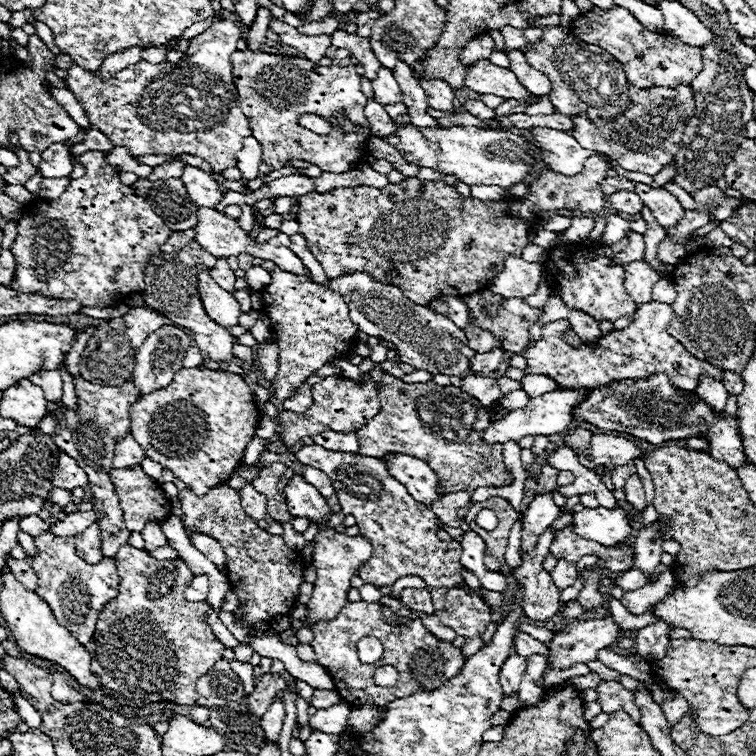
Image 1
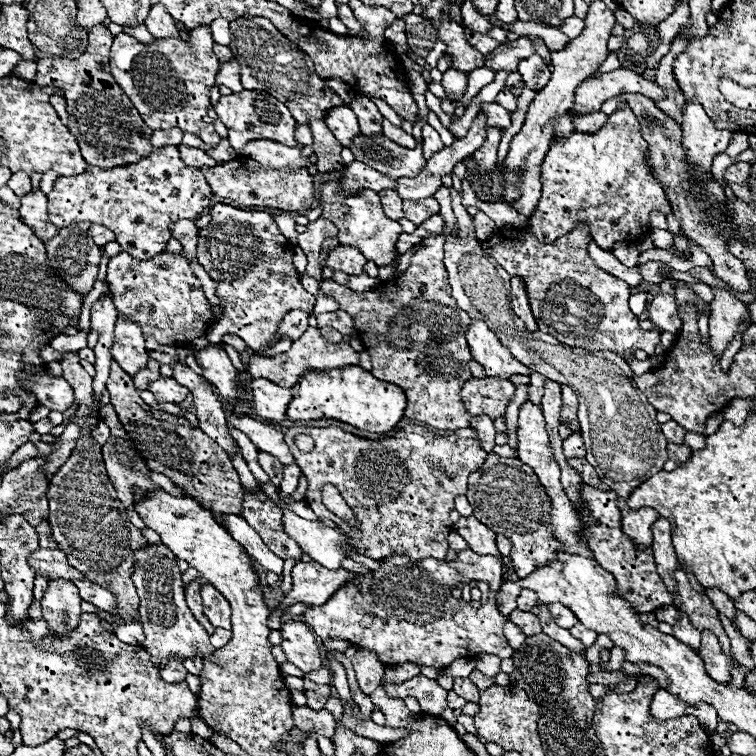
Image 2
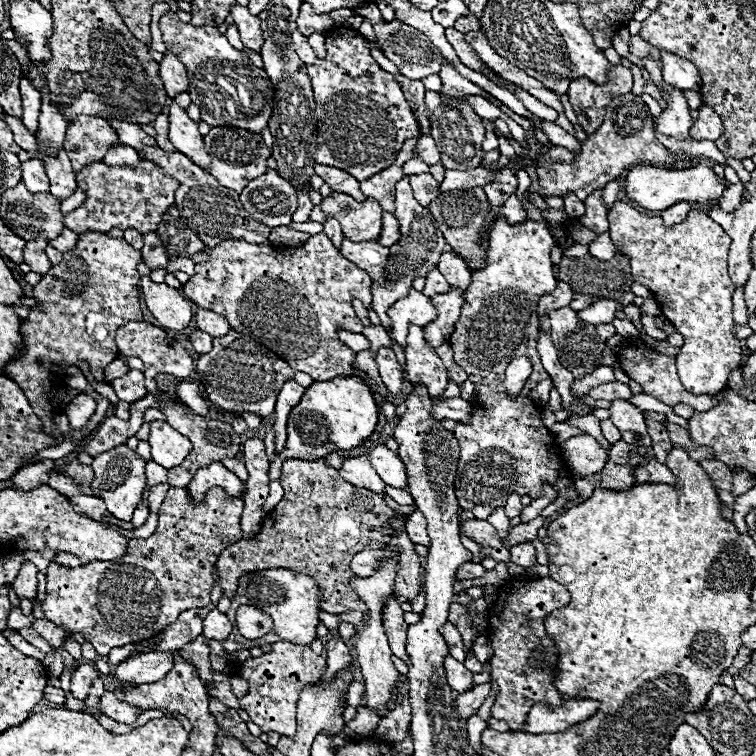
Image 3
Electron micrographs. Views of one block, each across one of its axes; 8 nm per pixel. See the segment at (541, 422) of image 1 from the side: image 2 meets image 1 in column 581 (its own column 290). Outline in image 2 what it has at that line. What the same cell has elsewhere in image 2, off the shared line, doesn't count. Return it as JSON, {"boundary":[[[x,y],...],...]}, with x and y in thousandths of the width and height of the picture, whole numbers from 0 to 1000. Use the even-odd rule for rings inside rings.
{"boundary":[[[333,503],[333,529],[336,542],[354,558],[373,558],[378,556],[378,540],[386,529],[381,513],[370,513],[357,503]]]}

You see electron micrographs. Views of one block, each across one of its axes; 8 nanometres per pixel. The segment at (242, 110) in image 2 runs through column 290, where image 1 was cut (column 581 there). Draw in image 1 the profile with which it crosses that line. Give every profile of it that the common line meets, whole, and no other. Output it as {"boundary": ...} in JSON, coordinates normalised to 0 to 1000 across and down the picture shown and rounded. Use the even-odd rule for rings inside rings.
{"boundary":[[[831,111],[831,127],[833,140],[831,146],[817,153],[815,159],[791,159],[788,164],[780,164],[775,153],[759,153],[759,183],[770,190],[775,198],[788,198],[802,206],[810,206],[823,217],[831,228],[849,228],[868,233],[894,204],[899,193],[899,183],[907,169],[907,159],[913,156],[918,138],[915,138],[915,116],[913,114],[897,114],[892,119],[884,116],[860,116],[847,119]]]}

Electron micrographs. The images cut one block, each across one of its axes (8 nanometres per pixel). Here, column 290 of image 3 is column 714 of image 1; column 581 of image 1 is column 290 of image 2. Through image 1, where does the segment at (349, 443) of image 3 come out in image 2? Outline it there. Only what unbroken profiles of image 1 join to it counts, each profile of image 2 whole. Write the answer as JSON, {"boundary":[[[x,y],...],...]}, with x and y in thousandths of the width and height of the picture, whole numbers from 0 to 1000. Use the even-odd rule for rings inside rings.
{"boundary":[[[476,484],[450,487],[450,489],[429,489],[429,492],[407,492],[389,513],[386,532],[381,534],[378,550],[381,556],[450,556],[466,561],[481,571],[508,574],[524,566],[537,542],[537,524],[532,513],[516,505],[505,505],[495,500]]]}

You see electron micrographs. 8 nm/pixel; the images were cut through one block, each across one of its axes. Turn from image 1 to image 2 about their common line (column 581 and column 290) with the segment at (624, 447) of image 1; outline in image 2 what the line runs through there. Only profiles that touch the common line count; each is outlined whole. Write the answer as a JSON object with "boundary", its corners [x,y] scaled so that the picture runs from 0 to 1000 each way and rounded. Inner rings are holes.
{"boundary":[[[304,548],[304,561],[312,569],[320,569],[323,574],[328,574],[341,595],[365,603],[373,614],[386,614],[389,611],[384,595],[376,585],[376,574],[368,571],[365,566],[360,566],[357,561],[341,558],[331,550],[312,550],[312,548]]]}

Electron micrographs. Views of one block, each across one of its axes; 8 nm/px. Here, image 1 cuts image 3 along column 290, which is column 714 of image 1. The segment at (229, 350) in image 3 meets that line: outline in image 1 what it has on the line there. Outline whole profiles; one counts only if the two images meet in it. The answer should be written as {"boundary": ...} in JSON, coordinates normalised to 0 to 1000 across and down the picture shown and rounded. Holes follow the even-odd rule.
{"boundary":[[[870,399],[844,402],[841,423],[831,434],[810,437],[802,444],[794,444],[791,450],[772,455],[770,460],[762,460],[743,447],[743,439],[754,434],[751,423],[725,426],[717,434],[717,447],[701,452],[696,466],[690,468],[698,479],[693,495],[722,495],[749,513],[788,513],[807,508],[812,503],[828,503],[828,500],[841,503],[876,492],[886,500],[886,505],[894,513],[907,519],[921,516],[926,497],[952,503],[955,497],[952,487],[921,476],[918,471],[913,471],[913,466],[902,460],[897,450],[892,450],[884,442],[886,423],[889,423],[889,407],[884,402],[870,402]]]}

